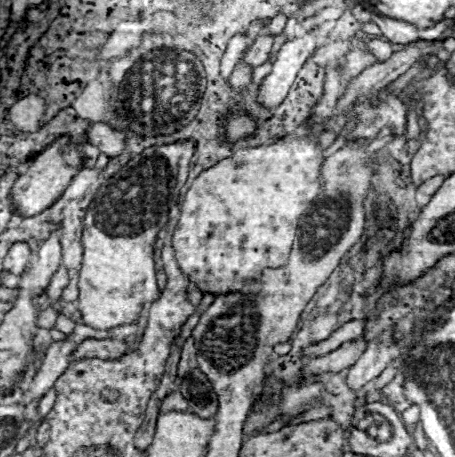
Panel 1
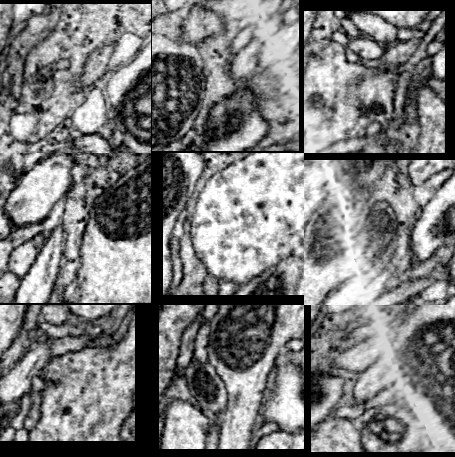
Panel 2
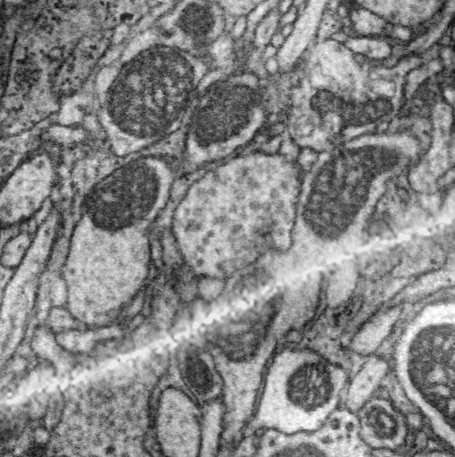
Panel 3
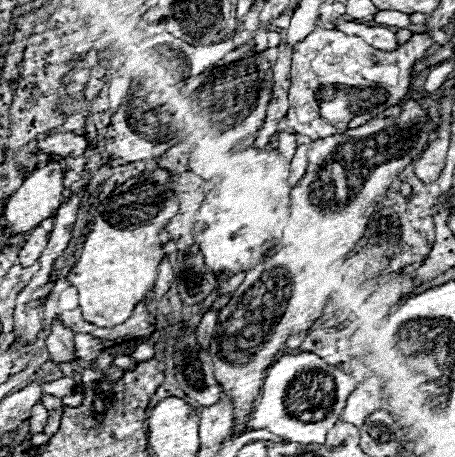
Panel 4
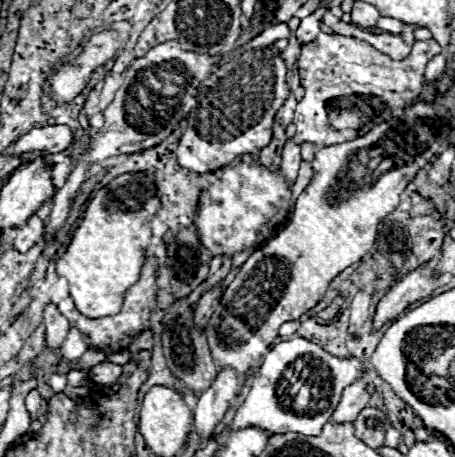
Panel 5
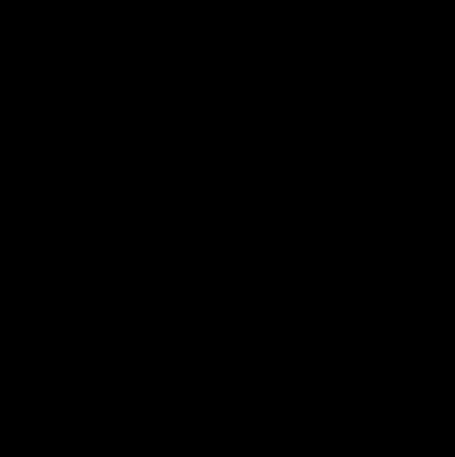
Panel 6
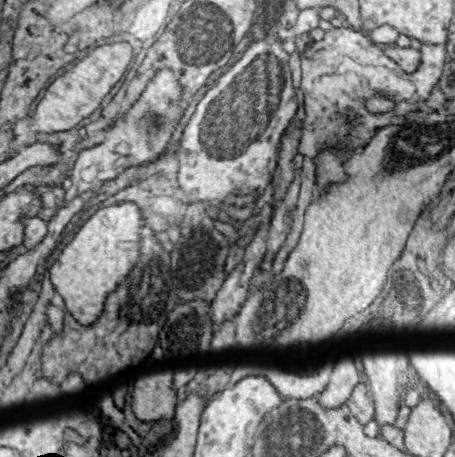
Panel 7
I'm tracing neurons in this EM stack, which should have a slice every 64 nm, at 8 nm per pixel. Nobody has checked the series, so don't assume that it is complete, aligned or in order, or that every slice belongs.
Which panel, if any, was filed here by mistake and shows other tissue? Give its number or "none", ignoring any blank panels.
none

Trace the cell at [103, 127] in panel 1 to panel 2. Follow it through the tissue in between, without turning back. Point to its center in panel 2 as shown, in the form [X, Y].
[92, 146]

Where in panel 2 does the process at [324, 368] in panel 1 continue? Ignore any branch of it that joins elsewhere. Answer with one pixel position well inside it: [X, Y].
[359, 359]

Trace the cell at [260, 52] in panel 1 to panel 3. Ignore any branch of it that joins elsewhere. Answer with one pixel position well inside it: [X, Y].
[268, 29]

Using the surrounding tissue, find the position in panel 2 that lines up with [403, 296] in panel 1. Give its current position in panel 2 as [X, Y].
[398, 295]

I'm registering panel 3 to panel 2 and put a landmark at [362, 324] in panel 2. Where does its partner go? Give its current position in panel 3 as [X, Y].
[355, 319]

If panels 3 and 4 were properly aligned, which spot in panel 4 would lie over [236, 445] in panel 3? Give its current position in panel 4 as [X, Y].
[235, 456]

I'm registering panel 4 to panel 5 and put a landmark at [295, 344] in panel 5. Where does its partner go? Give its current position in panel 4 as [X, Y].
[302, 352]

